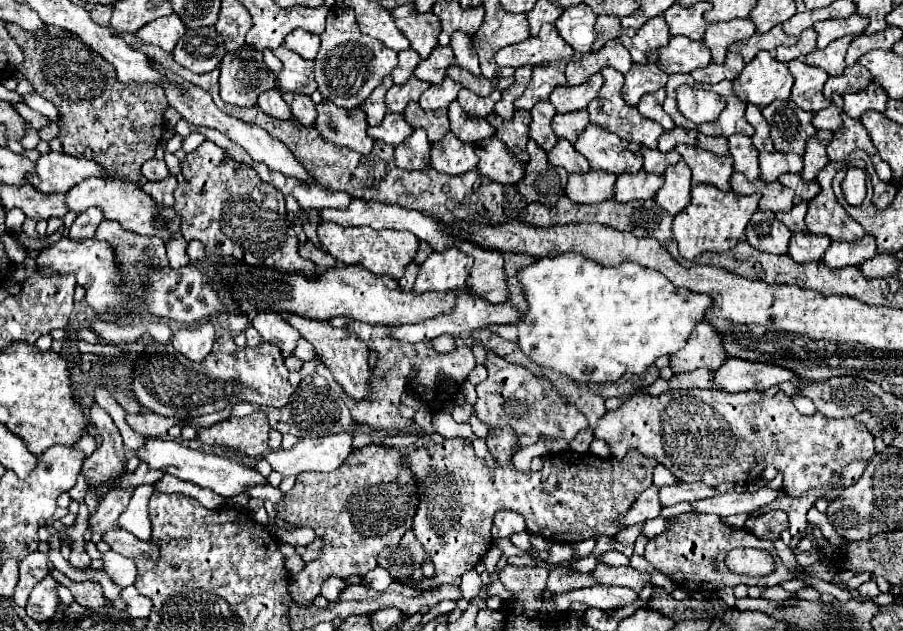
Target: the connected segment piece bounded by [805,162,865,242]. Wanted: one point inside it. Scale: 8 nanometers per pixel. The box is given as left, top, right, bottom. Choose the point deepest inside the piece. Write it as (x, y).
(825, 215)

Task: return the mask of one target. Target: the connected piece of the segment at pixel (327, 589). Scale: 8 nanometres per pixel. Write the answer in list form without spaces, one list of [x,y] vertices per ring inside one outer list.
[[[335,576],[325,578],[325,582],[323,582],[323,586],[321,586],[321,596],[325,596],[325,598],[331,602],[331,600],[337,598],[337,594],[341,594],[341,590],[343,590],[345,586],[347,586],[347,584],[345,584],[341,578],[335,578]]]

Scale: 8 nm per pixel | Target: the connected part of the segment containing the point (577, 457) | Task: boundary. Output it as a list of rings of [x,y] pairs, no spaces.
[[[511,426],[491,428],[487,446],[499,464],[497,468],[487,468],[485,462],[473,454],[473,448],[459,438],[445,440],[431,448],[417,448],[409,454],[409,466],[417,472],[421,492],[413,532],[435,566],[433,578],[424,578],[419,583],[409,578],[411,588],[425,592],[445,584],[459,586],[461,576],[473,570],[491,548],[491,520],[487,518],[493,518],[501,508],[519,512],[529,532],[549,542],[573,544],[601,534],[615,538],[625,528],[619,524],[619,518],[625,516],[637,496],[653,484],[653,468],[659,464],[655,458],[643,456],[637,450],[629,450],[621,460],[601,460],[589,452],[577,454],[569,450],[565,454],[547,454],[539,472],[519,472],[511,462],[519,450],[517,434]]]

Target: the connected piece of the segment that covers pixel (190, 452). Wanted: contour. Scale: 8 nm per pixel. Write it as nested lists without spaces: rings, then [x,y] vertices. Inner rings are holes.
[[[147,440],[145,448],[137,450],[139,454],[139,460],[147,462],[151,468],[157,468],[157,470],[163,470],[167,474],[173,474],[181,480],[189,480],[189,482],[195,482],[203,488],[211,488],[215,494],[223,496],[223,498],[231,498],[231,496],[237,496],[241,492],[245,492],[249,486],[257,486],[257,484],[267,484],[267,478],[261,476],[257,470],[249,468],[249,466],[243,466],[241,462],[237,460],[231,460],[231,458],[225,458],[225,456],[219,456],[219,454],[213,454],[213,452],[201,452],[201,450],[193,450],[193,448],[187,448],[179,442],[165,442],[165,440]]]

